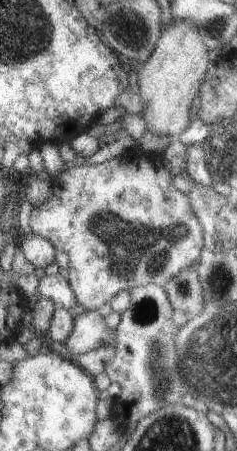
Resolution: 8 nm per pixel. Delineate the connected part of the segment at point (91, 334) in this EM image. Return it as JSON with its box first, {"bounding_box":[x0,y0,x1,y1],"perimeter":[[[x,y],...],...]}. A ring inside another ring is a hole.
{"bounding_box":[64,310,116,355],"perimeter":[[[89,310],[75,318],[73,329],[64,343],[75,355],[101,346],[116,345],[116,331],[109,328],[96,310]]]}

